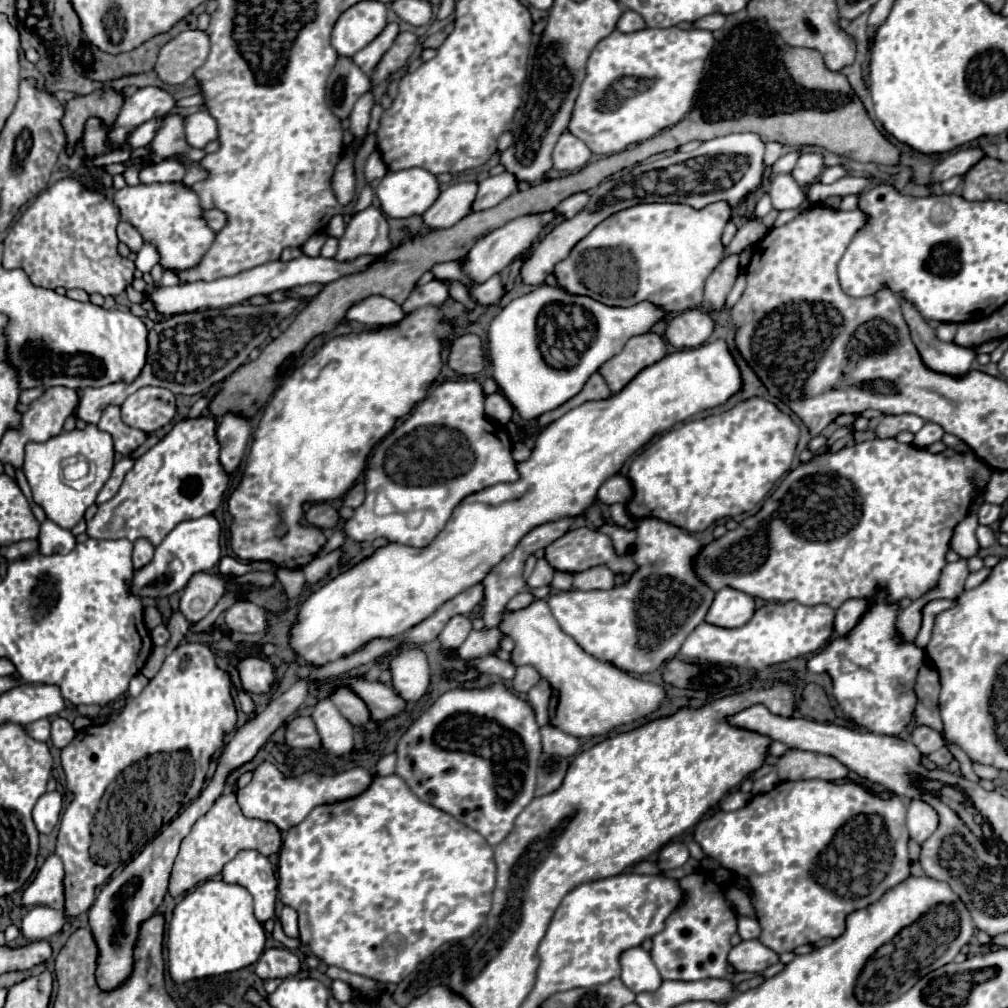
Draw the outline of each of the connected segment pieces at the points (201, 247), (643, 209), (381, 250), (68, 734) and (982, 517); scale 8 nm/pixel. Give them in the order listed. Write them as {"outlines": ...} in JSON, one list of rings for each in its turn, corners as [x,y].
{"outlines":[[[[182,184],[124,186],[114,194],[114,204],[120,208],[122,220],[134,224],[138,232],[142,232],[144,240],[158,248],[162,256],[162,268],[190,268],[202,260],[214,242],[214,232],[206,228],[206,222],[202,220],[198,196],[194,196],[194,192]]],[[[638,204],[634,208],[626,208],[604,220],[574,246],[574,252],[566,260],[560,260],[554,266],[554,276],[558,278],[558,286],[568,294],[588,296],[606,306],[628,308],[640,304],[644,300],[662,308],[664,312],[682,312],[688,308],[698,308],[704,298],[704,280],[722,260],[724,246],[720,242],[722,230],[730,220],[730,208],[726,204],[710,204],[700,212],[694,208],[686,208],[684,204]]],[[[368,206],[362,212],[356,212],[346,226],[344,236],[340,238],[336,260],[354,260],[362,254],[382,256],[396,248],[388,238],[388,222],[380,208]]],[[[64,718],[52,720],[52,736],[50,738],[56,748],[66,748],[74,736],[76,736],[76,730],[72,728],[72,724],[68,720],[64,720]]],[[[984,502],[978,511],[978,522],[981,525],[990,526],[999,521],[1001,517],[1001,507]]]]}

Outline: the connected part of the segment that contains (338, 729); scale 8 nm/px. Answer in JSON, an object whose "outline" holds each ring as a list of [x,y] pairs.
{"outline":[[[320,702],[312,710],[312,720],[330,754],[346,754],[354,748],[354,728],[332,702]]]}

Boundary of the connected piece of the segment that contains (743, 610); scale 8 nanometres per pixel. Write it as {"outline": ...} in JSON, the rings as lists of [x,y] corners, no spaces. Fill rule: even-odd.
{"outline":[[[726,586],[716,592],[716,598],[706,614],[706,622],[720,628],[740,628],[752,618],[754,610],[756,606],[752,596]]]}

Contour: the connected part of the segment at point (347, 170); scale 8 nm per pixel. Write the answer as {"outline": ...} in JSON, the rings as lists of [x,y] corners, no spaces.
{"outline":[[[342,156],[342,160],[338,162],[338,166],[334,170],[334,176],[332,176],[332,190],[338,198],[338,202],[344,204],[344,206],[354,198],[356,180],[354,180],[352,162],[354,162],[352,156]]]}

